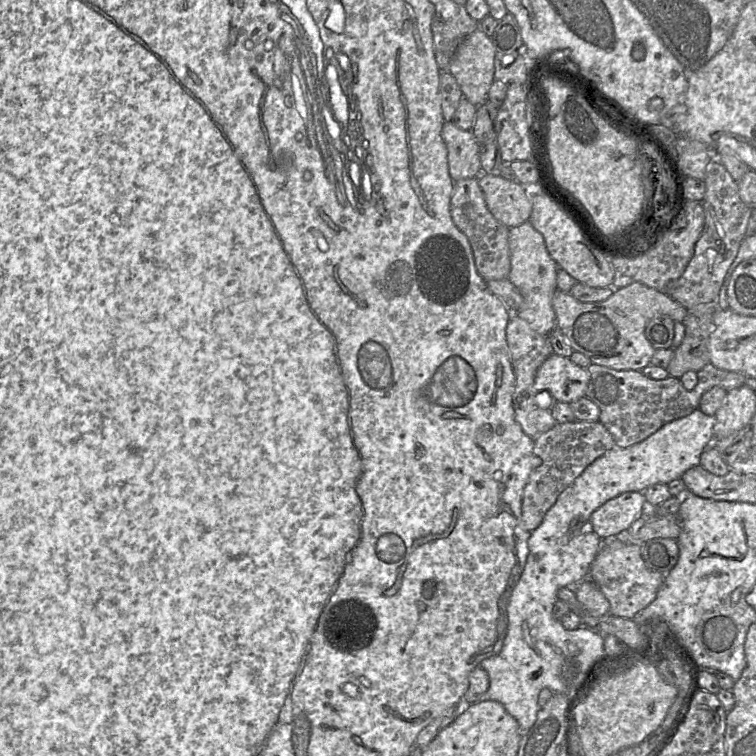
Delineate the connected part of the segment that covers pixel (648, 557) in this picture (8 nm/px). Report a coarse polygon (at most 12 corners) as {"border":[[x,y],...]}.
{"border":[[654,538],[641,545],[649,569],[666,575],[678,561],[678,542]]}

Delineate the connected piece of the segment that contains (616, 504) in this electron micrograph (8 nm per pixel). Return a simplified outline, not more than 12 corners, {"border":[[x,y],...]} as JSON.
{"border":[[624,492],[589,521],[605,539],[640,521],[643,492]]}

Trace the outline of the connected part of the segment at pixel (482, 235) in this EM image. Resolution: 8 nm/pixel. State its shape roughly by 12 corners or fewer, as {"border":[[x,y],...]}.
{"border":[[477,178],[456,181],[450,214],[485,281],[507,279],[509,228]]}

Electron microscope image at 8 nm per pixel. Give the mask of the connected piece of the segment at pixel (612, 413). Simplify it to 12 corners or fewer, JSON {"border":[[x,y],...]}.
{"border":[[594,363],[586,397],[617,447],[699,408],[742,373],[708,363],[688,391],[672,376]]}

